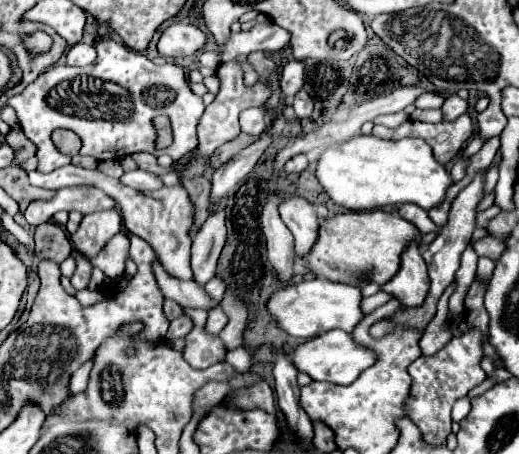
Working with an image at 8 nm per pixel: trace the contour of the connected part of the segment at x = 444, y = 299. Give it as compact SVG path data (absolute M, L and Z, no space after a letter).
M454 281L446 288L445 292L441 294L441 298L439 298L439 306L437 306L435 320L431 320L431 322L427 324L427 332L425 332L425 336L421 338L421 350L423 350L423 356L435 354L435 352L437 352L439 348L443 348L443 346L449 342L449 338L453 336L451 330L445 328L445 320L447 320L447 314L449 314L447 302L449 302L449 298L455 288L456 282Z

